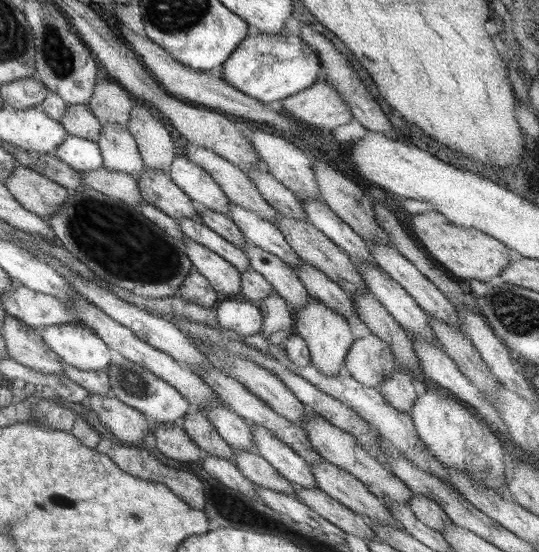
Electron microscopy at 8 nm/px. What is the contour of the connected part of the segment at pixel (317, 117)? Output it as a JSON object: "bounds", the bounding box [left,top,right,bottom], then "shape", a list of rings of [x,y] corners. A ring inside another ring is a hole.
{"bounds":[282,80,353,135],"shape":[[[326,80],[316,81],[302,92],[283,98],[282,110],[322,135],[330,135],[334,128],[348,124],[353,118],[350,105]]]}

